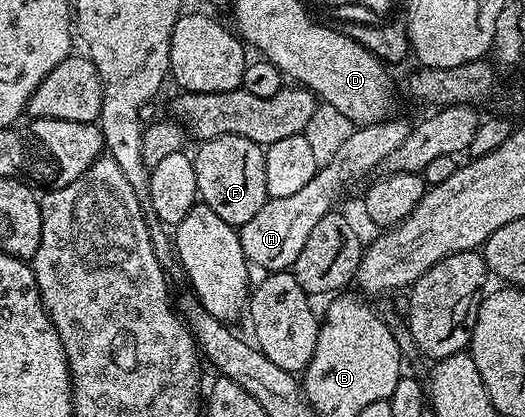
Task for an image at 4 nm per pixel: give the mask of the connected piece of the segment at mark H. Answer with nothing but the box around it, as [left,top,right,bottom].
[239,118,410,272]

